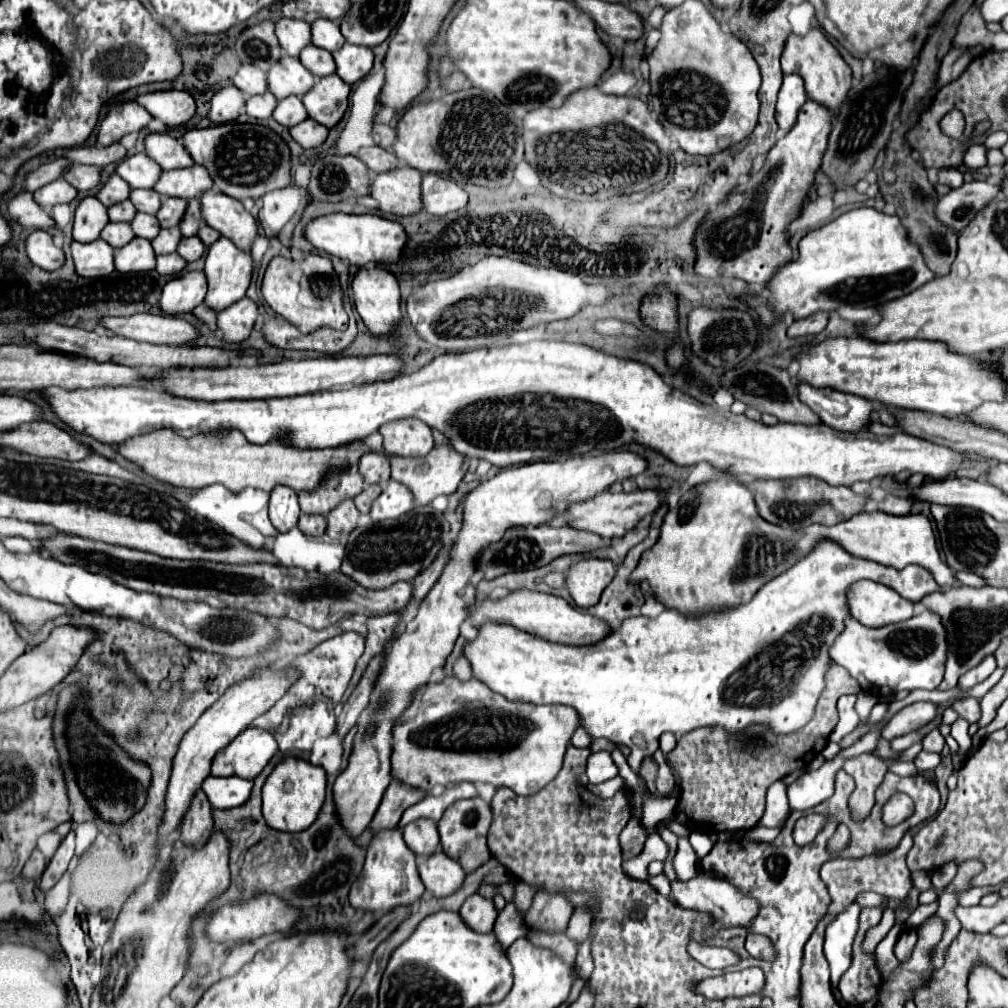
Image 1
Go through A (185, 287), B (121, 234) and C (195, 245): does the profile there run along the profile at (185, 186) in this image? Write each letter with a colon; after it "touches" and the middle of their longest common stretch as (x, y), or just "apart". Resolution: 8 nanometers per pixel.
A: apart
B: apart
C: apart

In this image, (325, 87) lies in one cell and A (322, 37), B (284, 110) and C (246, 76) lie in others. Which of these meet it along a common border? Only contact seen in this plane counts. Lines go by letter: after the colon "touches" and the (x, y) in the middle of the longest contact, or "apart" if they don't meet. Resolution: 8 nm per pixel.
A: apart
B: touches (304, 107)
C: apart

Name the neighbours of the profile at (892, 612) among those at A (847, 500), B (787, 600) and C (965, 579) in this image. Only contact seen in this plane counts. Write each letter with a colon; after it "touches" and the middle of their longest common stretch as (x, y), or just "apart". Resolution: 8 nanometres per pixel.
A: apart
B: touches (879, 583)
C: apart

